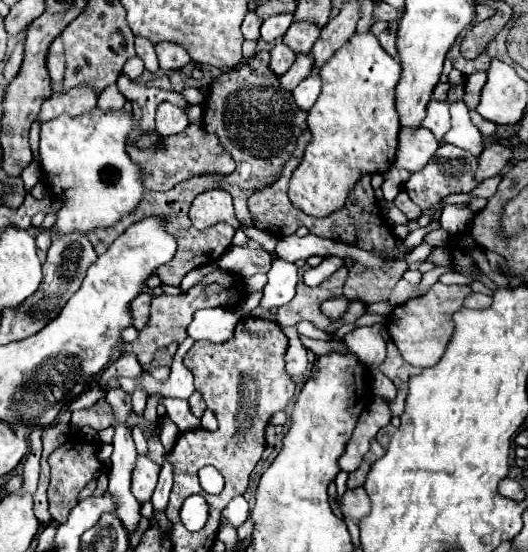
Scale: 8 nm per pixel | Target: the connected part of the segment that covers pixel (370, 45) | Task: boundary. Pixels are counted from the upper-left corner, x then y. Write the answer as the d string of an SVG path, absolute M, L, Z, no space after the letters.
M371 31L357 33L347 45L343 45L343 47L321 67L321 73L319 73L319 75L321 75L321 83L323 83L321 95L319 95L317 103L311 107L311 111L309 111L309 115L307 115L307 129L311 131L311 141L309 141L309 145L307 145L307 149L305 149L305 155L303 155L299 167L297 167L297 169L293 171L293 175L291 175L289 189L287 189L289 199L291 199L291 205L297 207L299 211L311 215L311 217L327 217L327 215L331 215L331 213L343 209L343 207L345 207L345 201L347 201L347 197L349 197L349 193L351 193L351 189L355 187L355 183L357 183L363 175L375 175L375 173L385 173L385 171L389 171L391 165L393 165L393 161L395 161L397 137L399 137L399 129L401 129L401 127L399 127L399 115L397 115L395 105L393 105L393 103L395 103L395 85L399 83L401 65L399 65L393 57L389 57L389 55L383 51L383 47L381 47L379 41L375 39L375 35L371 35Z

